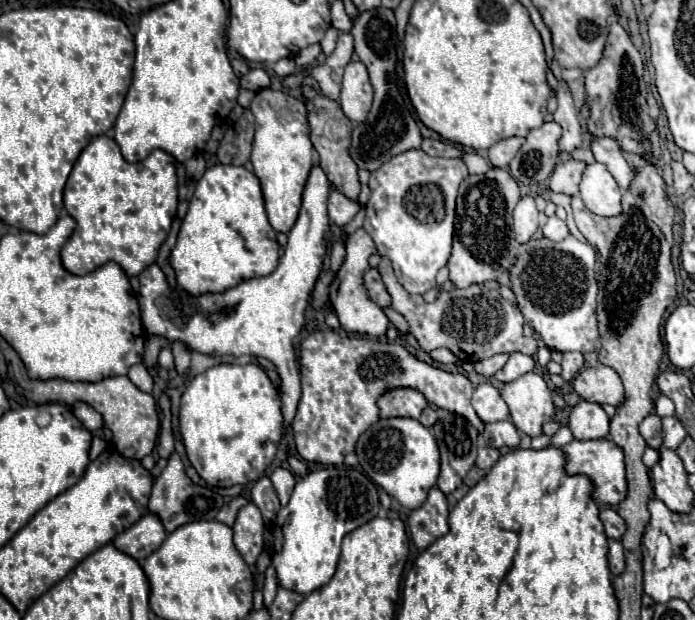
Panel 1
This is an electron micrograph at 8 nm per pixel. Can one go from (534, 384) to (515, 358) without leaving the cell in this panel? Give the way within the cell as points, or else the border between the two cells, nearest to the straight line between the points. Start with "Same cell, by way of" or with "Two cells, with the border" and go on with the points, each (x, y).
Two cells, with the border (503, 384), (511, 383), (512, 381), (519, 379), (522, 375), (528, 374), (530, 373), (530, 371), (536, 370)

